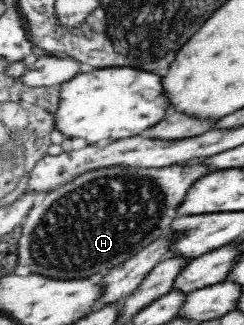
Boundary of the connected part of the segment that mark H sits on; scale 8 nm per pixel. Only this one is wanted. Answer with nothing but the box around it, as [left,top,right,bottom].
[18,158,212,278]

